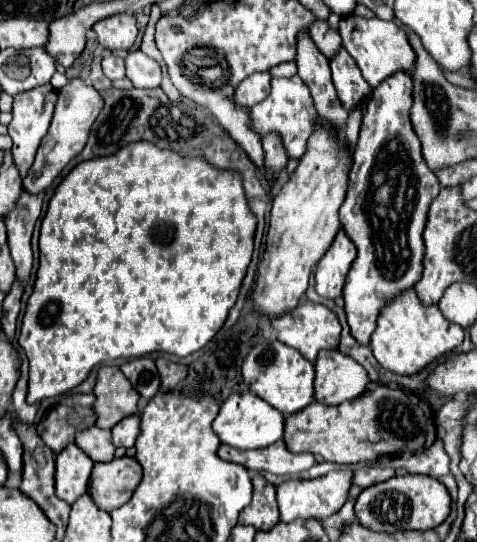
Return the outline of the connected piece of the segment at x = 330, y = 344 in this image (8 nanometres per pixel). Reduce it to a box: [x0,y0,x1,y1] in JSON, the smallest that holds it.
[273,300,341,362]

